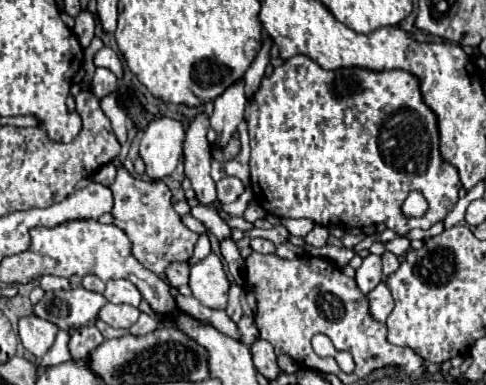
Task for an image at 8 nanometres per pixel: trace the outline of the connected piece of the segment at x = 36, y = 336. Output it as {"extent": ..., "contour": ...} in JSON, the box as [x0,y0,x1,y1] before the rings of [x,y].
{"extent":[19,314,59,358],"contour":[[[35,314],[19,318],[21,342],[37,358],[41,358],[51,348],[51,344],[55,342],[57,330],[59,328],[53,322],[47,322],[47,320],[43,320],[43,318],[35,316]]]}

